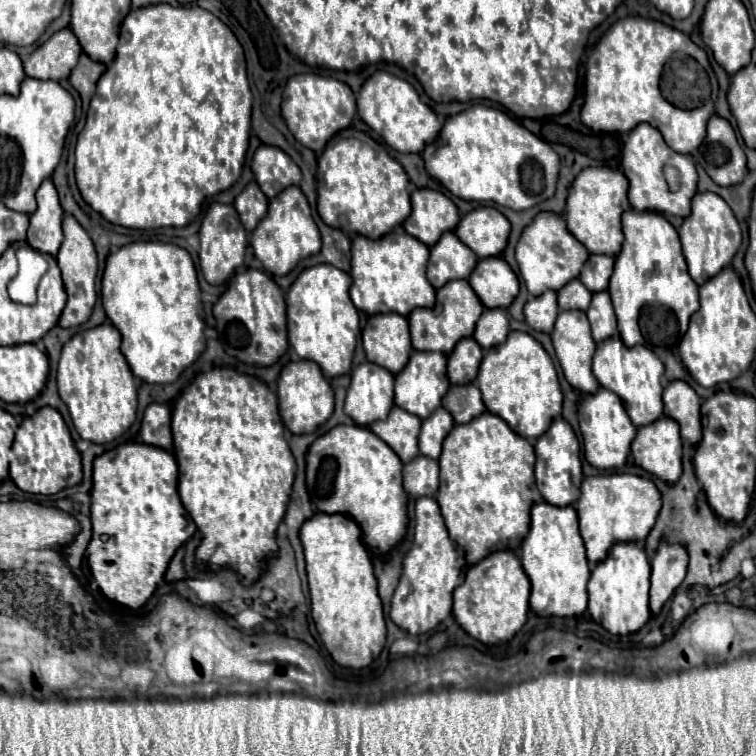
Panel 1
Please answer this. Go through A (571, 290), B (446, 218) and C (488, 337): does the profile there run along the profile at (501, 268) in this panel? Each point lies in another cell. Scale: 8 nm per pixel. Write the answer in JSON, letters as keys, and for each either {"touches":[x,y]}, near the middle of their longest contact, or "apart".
{"A":"apart","B":"apart","C":{"touches":[496,306]}}

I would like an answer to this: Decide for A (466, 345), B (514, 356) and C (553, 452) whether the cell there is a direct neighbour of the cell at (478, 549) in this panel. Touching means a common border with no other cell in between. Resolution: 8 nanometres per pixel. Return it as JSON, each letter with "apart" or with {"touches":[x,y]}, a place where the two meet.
{"A":"apart","B":{"touches":[509,425]},"C":{"touches":[534,472]}}

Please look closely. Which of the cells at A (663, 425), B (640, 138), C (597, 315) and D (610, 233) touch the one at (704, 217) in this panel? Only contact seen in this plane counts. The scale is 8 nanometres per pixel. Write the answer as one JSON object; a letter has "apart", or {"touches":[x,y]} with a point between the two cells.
{"A":"apart","B":{"touches":[689,205]},"C":"apart","D":"apart"}

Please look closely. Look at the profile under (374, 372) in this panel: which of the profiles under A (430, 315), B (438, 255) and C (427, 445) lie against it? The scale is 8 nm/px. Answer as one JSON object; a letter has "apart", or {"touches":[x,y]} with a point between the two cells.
{"A":"apart","B":"apart","C":"apart"}

